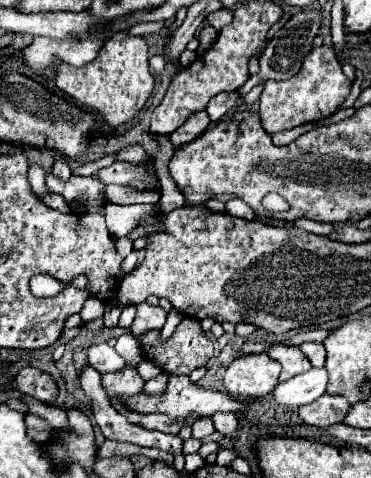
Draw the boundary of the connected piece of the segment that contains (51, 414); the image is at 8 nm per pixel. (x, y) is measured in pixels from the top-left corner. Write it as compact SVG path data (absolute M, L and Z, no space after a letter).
M23 395L22 401L27 404L30 413L43 417L54 429L69 431L65 410L46 405L29 395Z

